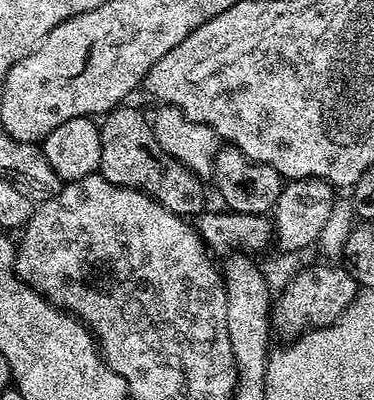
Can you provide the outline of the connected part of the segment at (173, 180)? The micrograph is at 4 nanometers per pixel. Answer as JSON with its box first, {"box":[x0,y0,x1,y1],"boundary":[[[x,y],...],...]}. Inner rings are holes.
{"box":[99,105,206,217],"boundary":[[[122,105],[100,120],[101,166],[99,174],[120,187],[130,187],[149,195],[171,213],[182,217],[196,217],[206,210],[205,186],[199,176],[191,173],[171,153],[159,145],[152,122],[141,111]]]}

